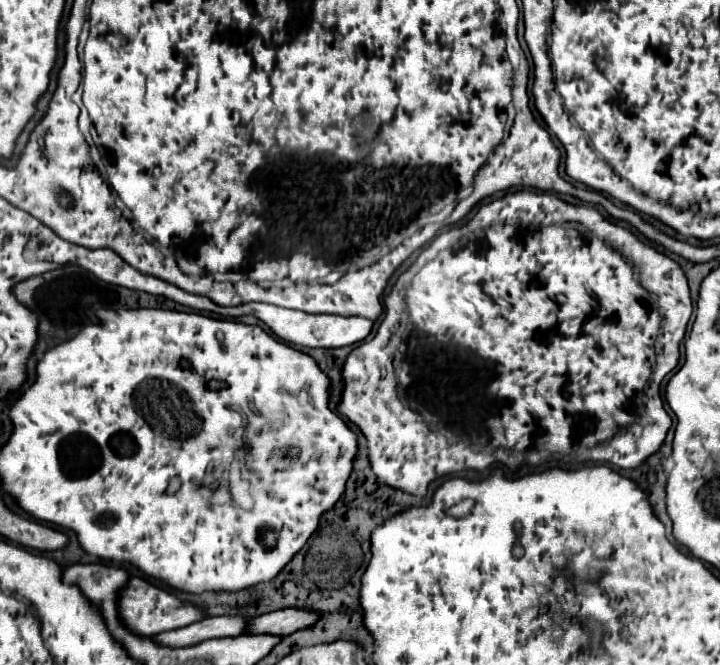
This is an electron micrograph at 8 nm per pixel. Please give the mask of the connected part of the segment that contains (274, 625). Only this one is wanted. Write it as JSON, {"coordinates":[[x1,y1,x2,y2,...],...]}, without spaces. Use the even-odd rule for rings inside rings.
{"coordinates":[[284,608,276,612,268,612,262,616,254,616,248,622,246,634,272,634,272,636,288,636,296,630,312,626,318,620,318,614,298,610,298,608]]}

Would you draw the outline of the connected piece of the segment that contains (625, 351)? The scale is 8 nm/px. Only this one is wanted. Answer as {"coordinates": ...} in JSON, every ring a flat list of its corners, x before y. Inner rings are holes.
{"coordinates":[[522,189,508,192,502,198,496,198,494,202,482,206,476,212,476,216,470,220,470,224,466,224,462,228,452,228,452,230,440,234,432,242,432,246,428,246,418,256,418,262,410,270,416,270,416,272,404,292,404,302,412,316,412,344,410,344,410,324,406,328,408,336,398,338,400,316,386,314,376,338,372,342,364,342,358,348,354,348,350,352,350,356,346,358,346,364,342,370,346,386,344,386,344,396,340,402,340,412,344,416,348,416,358,428,362,428,362,432,368,440,370,464,372,464,372,470,378,476,378,480,382,480,384,484,394,486,398,490,404,490,408,494,424,496,428,490,428,484,444,474,454,474,458,470,466,470,466,468,474,468,475,471,483,473,493,464,516,462,518,458,522,458,520,452,548,450,552,454,558,454,558,452,570,454,576,428,578,428,578,432,582,430,582,434,584,434,584,430,588,426,588,434,590,434,592,424,594,424,594,444,586,444,588,460,612,462,618,468,632,470,632,468,640,466,648,456,652,456,662,446,666,432,672,426,672,420,662,406,660,382,678,364,678,346,680,346,680,340,684,338,688,320,692,316,692,300,690,300,688,280,684,278,682,268,674,260,656,252,652,246,640,242,630,230,624,230,616,224,606,222,594,208,572,206,552,192,546,194,531,189],[662,320,664,320,664,334,666,334,664,344,670,342,670,346,664,348,664,352,662,352,662,348,660,348,660,352,656,352,654,344,656,344,658,332,662,328],[638,402,644,404,644,414,640,414,640,418,636,418,636,412,634,412]]}

